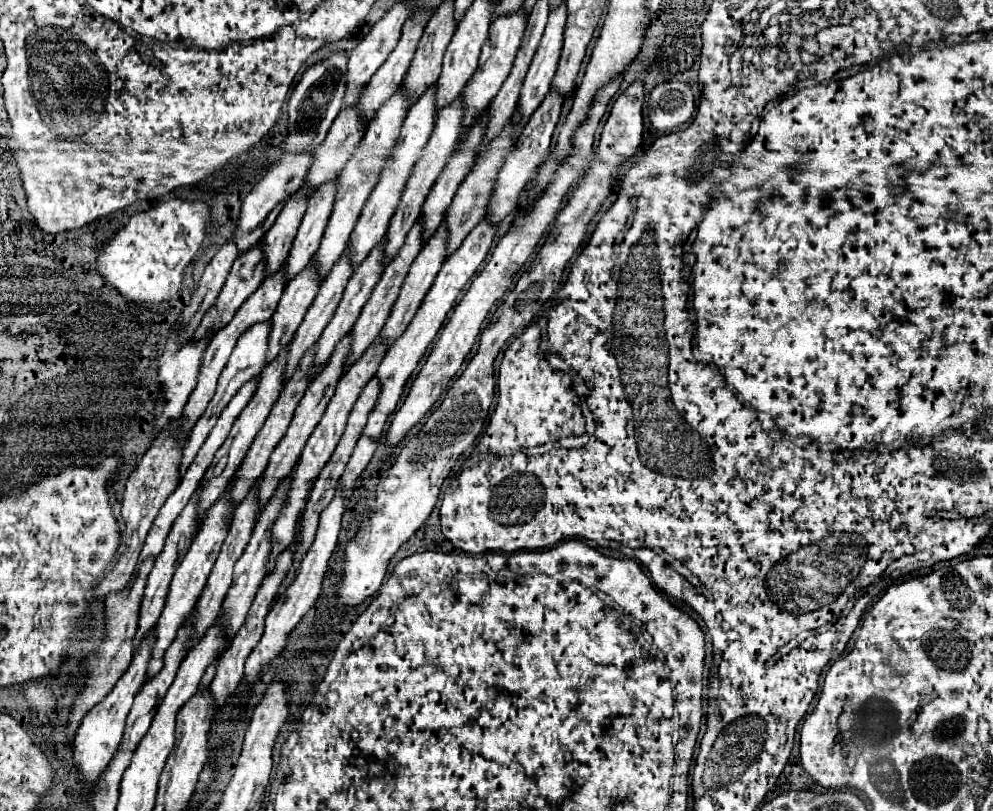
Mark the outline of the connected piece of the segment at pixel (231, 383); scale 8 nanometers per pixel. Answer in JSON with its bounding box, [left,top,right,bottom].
[181,321,271,473]

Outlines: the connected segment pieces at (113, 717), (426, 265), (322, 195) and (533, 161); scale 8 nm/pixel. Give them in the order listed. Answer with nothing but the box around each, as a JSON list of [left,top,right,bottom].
[[75,627,157,781],[381,219,449,345],[287,181,337,279],[487,89,563,223]]

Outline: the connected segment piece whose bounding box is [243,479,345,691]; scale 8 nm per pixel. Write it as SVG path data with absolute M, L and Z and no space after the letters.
M339 479L337 483L337 489L335 489L335 497L331 499L331 503L321 511L319 515L319 527L317 527L317 533L315 533L315 541L311 543L311 547L307 549L305 557L301 559L301 565L299 565L299 571L295 575L295 579L285 587L285 591L277 597L277 601L271 605L269 613L267 613L267 619L265 619L265 633L261 637L261 641L257 643L257 647L253 649L253 653L247 657L245 661L245 681L243 681L243 687L245 691L249 689L249 685L259 677L259 671L273 659L277 657L283 647L285 647L285 639L287 639L287 633L301 621L301 617L313 607L317 595L319 595L319 589L321 589L321 581L323 581L323 575L327 571L327 561L337 545L337 537L339 537L339 529L341 529L341 515L345 511L345 499L341 497L341 487L343 487L343 481Z

